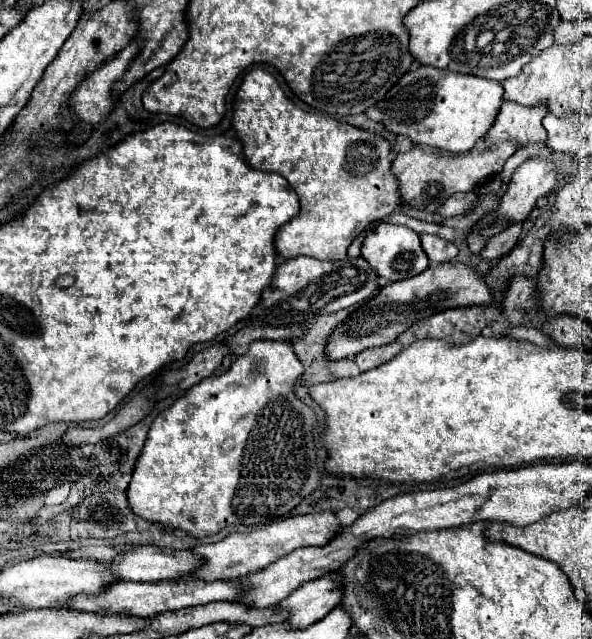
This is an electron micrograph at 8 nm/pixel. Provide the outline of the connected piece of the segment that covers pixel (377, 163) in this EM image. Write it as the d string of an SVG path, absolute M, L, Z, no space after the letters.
M260 67L252 69L242 79L234 101L232 125L238 139L244 143L246 161L254 169L280 173L300 197L300 215L294 217L294 221L282 225L276 233L276 251L286 259L310 255L322 261L338 261L346 257L346 249L354 237L364 231L364 227L368 227L372 221L384 219L404 203L398 189L398 179L390 167L390 143L384 137L296 107L294 101L290 101L280 89L276 77Z

